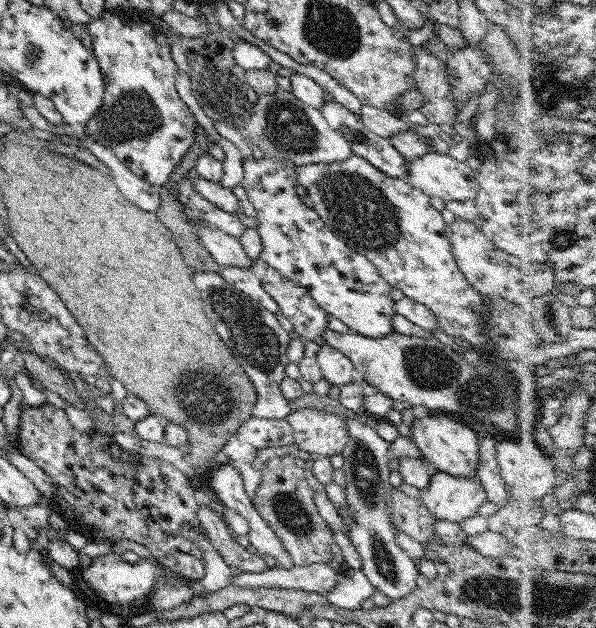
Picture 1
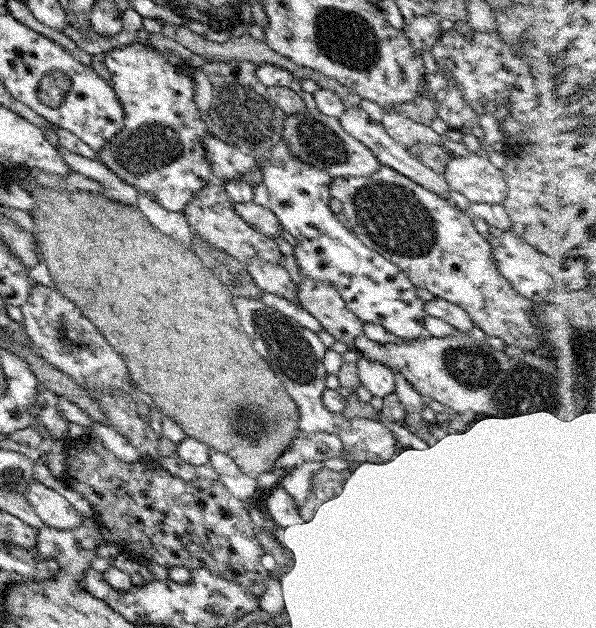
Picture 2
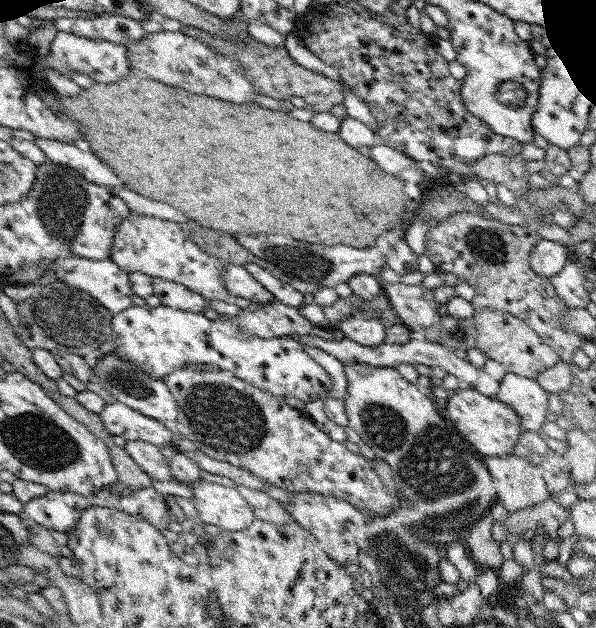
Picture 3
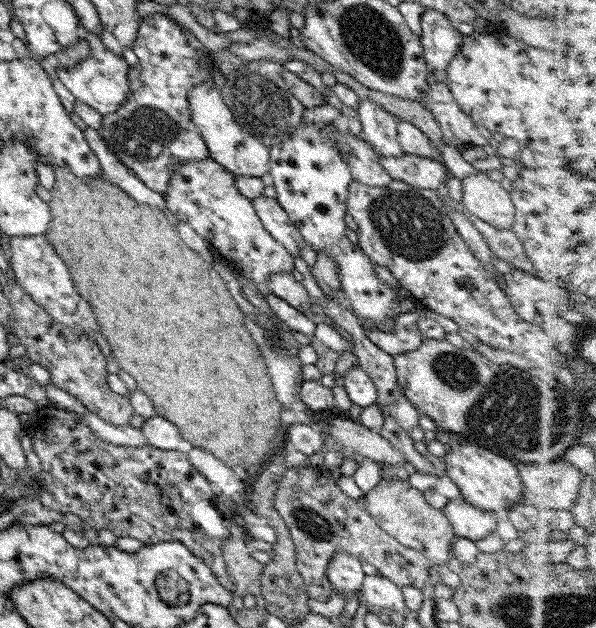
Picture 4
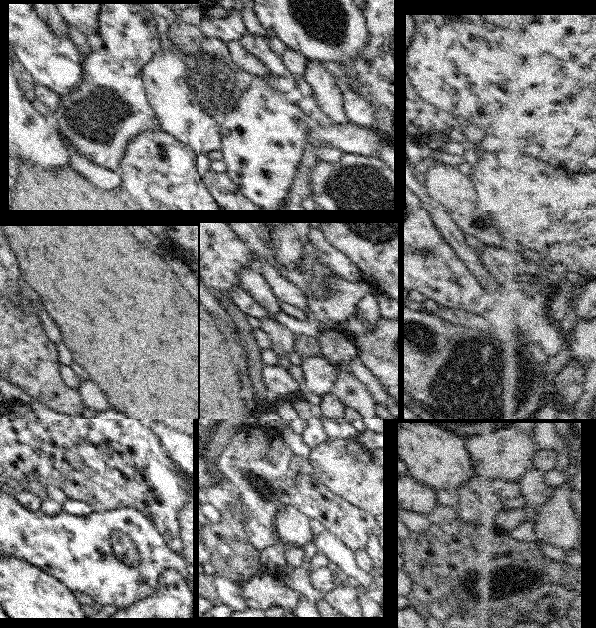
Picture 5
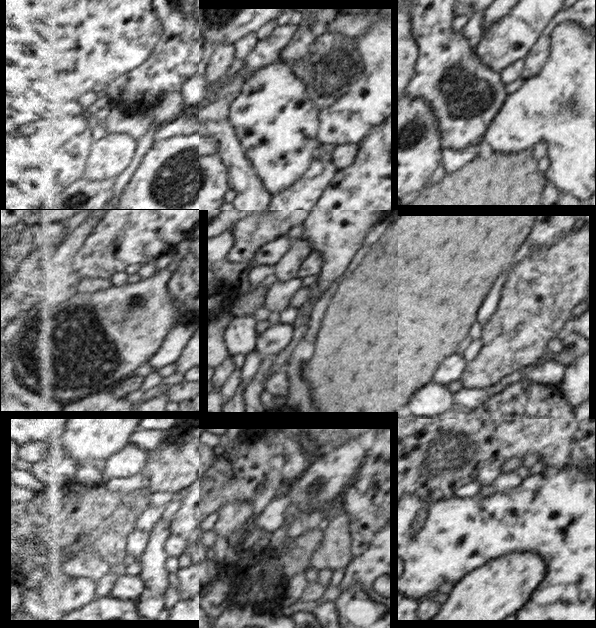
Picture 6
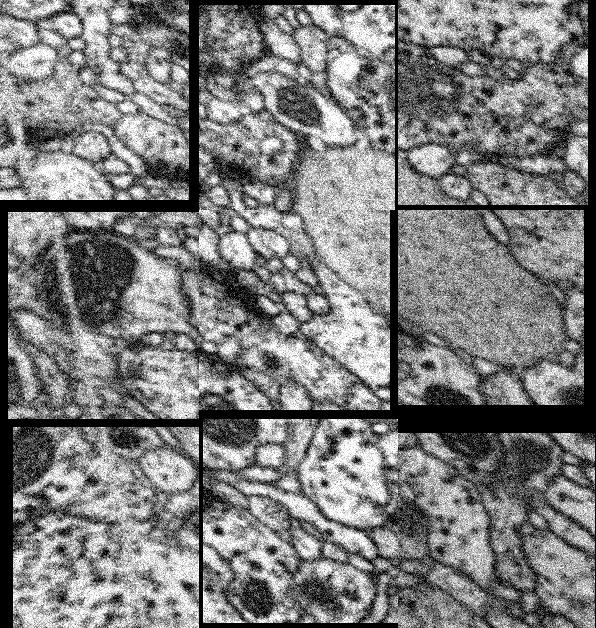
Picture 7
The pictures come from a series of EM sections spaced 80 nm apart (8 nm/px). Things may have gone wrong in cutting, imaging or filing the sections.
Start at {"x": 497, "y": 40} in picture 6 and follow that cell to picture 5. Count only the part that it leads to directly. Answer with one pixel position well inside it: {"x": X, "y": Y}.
{"x": 53, "y": 60}

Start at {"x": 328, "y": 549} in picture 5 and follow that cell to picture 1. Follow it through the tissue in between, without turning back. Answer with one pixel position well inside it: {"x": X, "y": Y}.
{"x": 352, "y": 589}

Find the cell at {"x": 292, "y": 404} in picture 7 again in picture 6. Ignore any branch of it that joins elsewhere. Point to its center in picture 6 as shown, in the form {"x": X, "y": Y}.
{"x": 252, "y": 200}

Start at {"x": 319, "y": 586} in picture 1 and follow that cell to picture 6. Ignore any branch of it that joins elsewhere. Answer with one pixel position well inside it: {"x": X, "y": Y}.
{"x": 235, "y": 514}

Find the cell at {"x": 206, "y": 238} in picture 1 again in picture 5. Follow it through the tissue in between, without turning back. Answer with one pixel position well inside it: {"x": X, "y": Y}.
{"x": 253, "y": 281}

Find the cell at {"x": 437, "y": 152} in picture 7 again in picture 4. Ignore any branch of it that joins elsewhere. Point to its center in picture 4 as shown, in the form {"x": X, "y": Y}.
{"x": 162, "y": 434}

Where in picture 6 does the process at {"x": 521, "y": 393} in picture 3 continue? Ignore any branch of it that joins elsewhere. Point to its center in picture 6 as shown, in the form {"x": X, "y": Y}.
{"x": 129, "y": 462}

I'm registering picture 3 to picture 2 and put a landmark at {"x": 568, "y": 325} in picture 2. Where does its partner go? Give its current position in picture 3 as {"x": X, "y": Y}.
{"x": 388, "y": 529}

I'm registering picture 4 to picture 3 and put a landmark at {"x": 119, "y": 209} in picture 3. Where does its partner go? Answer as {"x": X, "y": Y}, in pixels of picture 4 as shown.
{"x": 170, "y": 184}

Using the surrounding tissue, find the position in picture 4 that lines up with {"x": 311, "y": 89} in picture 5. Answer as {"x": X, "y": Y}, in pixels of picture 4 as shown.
{"x": 365, "y": 117}

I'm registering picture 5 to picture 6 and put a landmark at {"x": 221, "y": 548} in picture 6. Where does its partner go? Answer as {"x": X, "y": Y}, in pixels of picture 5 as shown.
{"x": 301, "y": 547}

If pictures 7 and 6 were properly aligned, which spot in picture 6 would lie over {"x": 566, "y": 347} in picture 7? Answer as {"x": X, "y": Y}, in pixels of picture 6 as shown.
{"x": 535, "y": 167}

